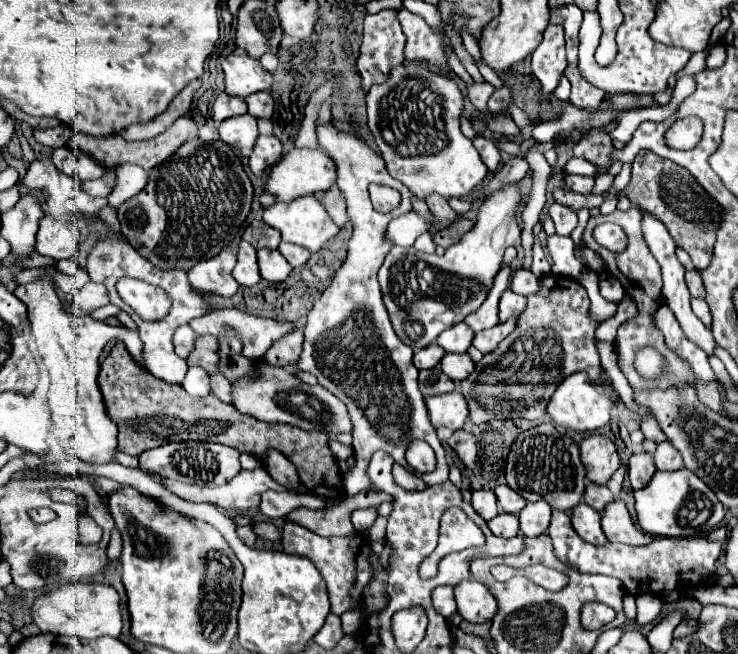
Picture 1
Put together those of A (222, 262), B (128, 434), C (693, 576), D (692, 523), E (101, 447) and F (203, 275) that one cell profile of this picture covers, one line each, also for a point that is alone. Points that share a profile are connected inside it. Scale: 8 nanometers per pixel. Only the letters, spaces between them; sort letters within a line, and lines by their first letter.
A F
B
C
D
E

